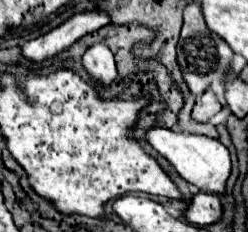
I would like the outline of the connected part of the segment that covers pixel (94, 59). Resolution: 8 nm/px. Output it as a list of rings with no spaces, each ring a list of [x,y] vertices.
[[[95,44],[83,54],[83,66],[87,74],[99,82],[103,88],[111,86],[111,82],[117,78],[113,52],[105,44]]]

